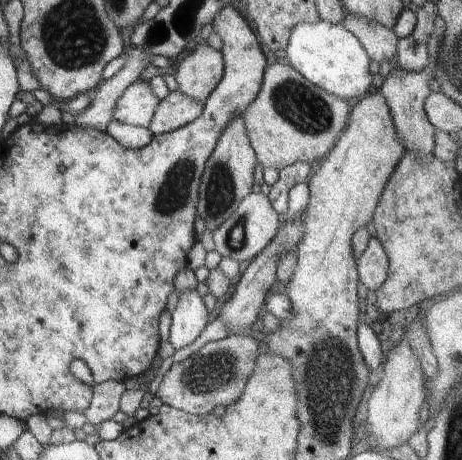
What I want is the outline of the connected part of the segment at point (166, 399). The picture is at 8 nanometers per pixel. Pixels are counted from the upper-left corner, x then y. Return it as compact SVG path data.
M243 333L229 334L225 339L203 345L185 361L173 364L164 376L156 397L161 398L163 404L197 416L213 412L217 405L230 406L239 399L254 371L260 355L256 342Z

